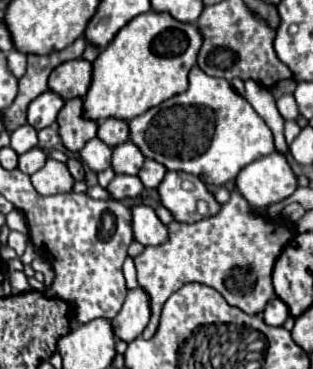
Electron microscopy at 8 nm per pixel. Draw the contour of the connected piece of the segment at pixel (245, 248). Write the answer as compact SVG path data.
M233 193L229 203L215 217L197 223L169 223L169 243L145 247L135 259L139 287L151 297L151 321L143 331L151 339L159 327L159 317L165 301L187 283L207 283L217 289L225 301L249 315L265 311L269 299L275 297L271 271L281 249L295 237L285 219L269 219L253 213L241 193Z

